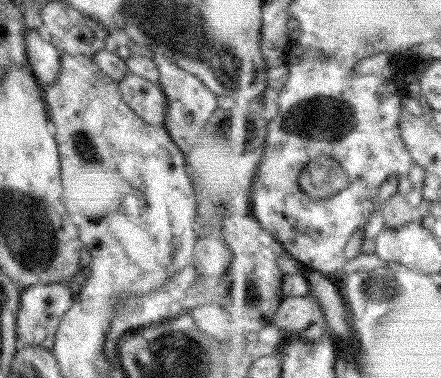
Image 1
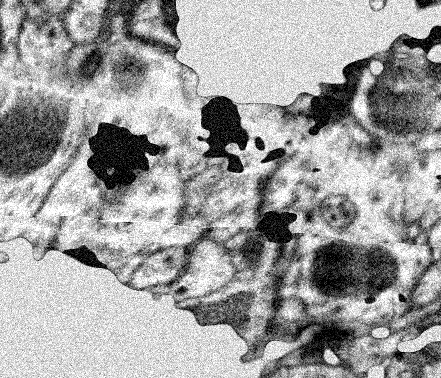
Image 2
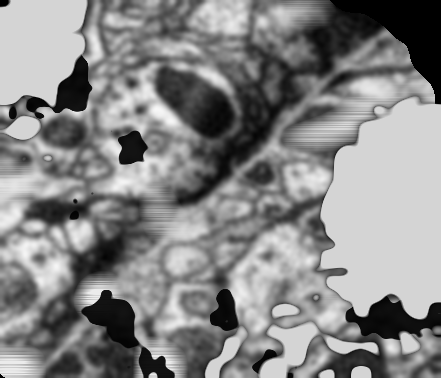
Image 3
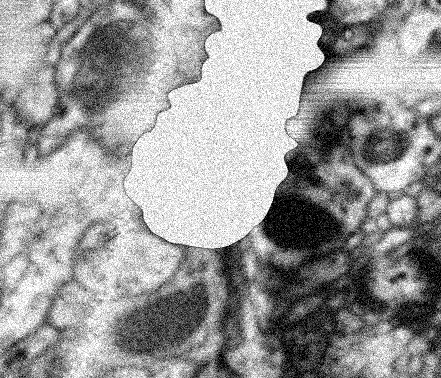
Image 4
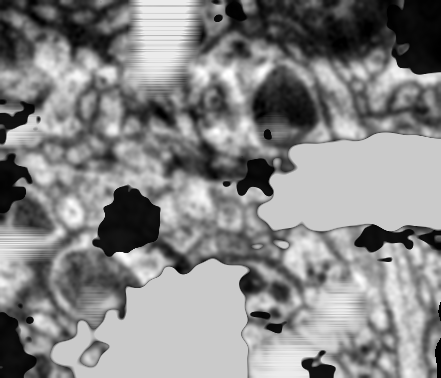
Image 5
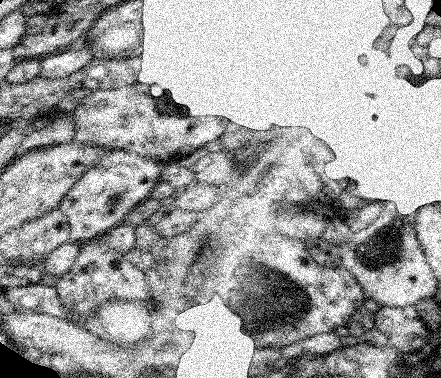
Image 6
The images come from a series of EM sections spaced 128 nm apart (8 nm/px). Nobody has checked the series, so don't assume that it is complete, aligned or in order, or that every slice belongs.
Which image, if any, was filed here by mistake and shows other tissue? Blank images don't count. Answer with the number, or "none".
none

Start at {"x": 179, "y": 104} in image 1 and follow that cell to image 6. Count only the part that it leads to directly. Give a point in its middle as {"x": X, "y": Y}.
{"x": 99, "y": 270}

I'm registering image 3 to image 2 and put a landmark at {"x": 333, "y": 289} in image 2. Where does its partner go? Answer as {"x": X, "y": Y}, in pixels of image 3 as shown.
{"x": 217, "y": 101}

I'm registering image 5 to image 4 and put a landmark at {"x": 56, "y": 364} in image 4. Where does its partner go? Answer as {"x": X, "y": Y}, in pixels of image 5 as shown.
{"x": 367, "y": 348}

